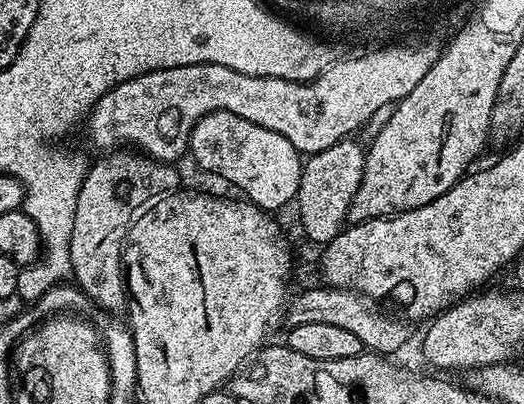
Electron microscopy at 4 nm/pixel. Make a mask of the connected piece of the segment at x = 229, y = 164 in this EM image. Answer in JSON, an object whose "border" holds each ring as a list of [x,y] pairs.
{"border":[[[227,111],[206,115],[190,138],[189,154],[204,170],[220,174],[239,187],[241,194],[267,213],[277,213],[295,202],[302,176],[303,156],[280,133],[264,129]]]}

